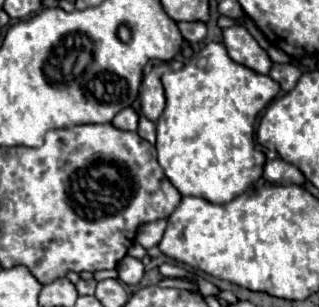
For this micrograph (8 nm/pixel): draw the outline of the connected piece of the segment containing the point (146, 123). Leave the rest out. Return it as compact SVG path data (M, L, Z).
M141 113L139 115L138 129L136 130L136 132L138 132L138 136L140 136L140 138L144 138L144 140L148 140L150 144L155 145L156 124L150 122L148 118L144 118Z

